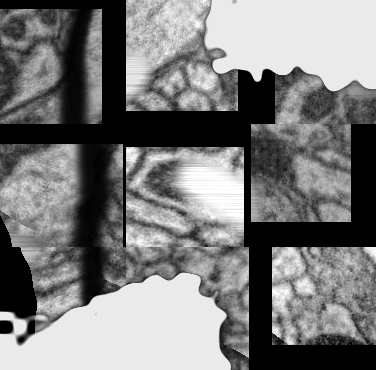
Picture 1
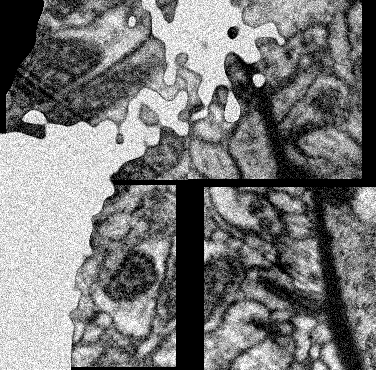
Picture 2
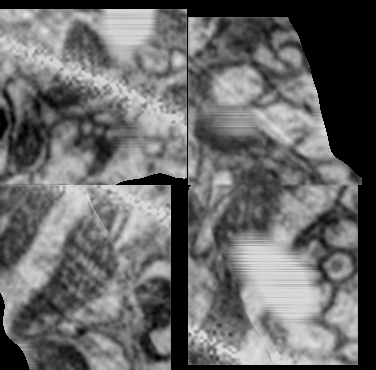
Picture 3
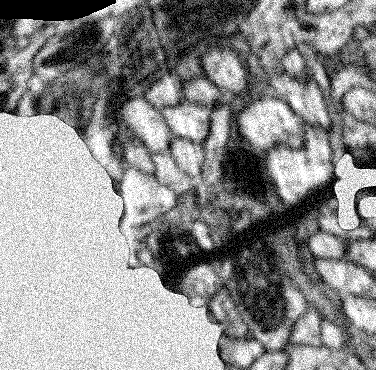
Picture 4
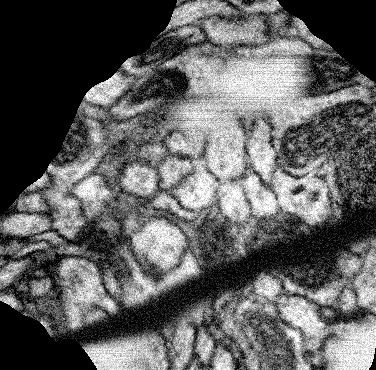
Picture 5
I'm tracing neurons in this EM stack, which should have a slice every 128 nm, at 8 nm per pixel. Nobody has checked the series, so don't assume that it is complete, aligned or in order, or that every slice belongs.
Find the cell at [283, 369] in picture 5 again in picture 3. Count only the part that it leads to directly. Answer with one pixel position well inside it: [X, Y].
[101, 44]

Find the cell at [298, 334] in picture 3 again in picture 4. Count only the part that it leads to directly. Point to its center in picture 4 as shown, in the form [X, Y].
[148, 123]

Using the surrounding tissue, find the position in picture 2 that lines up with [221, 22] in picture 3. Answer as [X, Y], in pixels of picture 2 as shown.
[311, 72]

